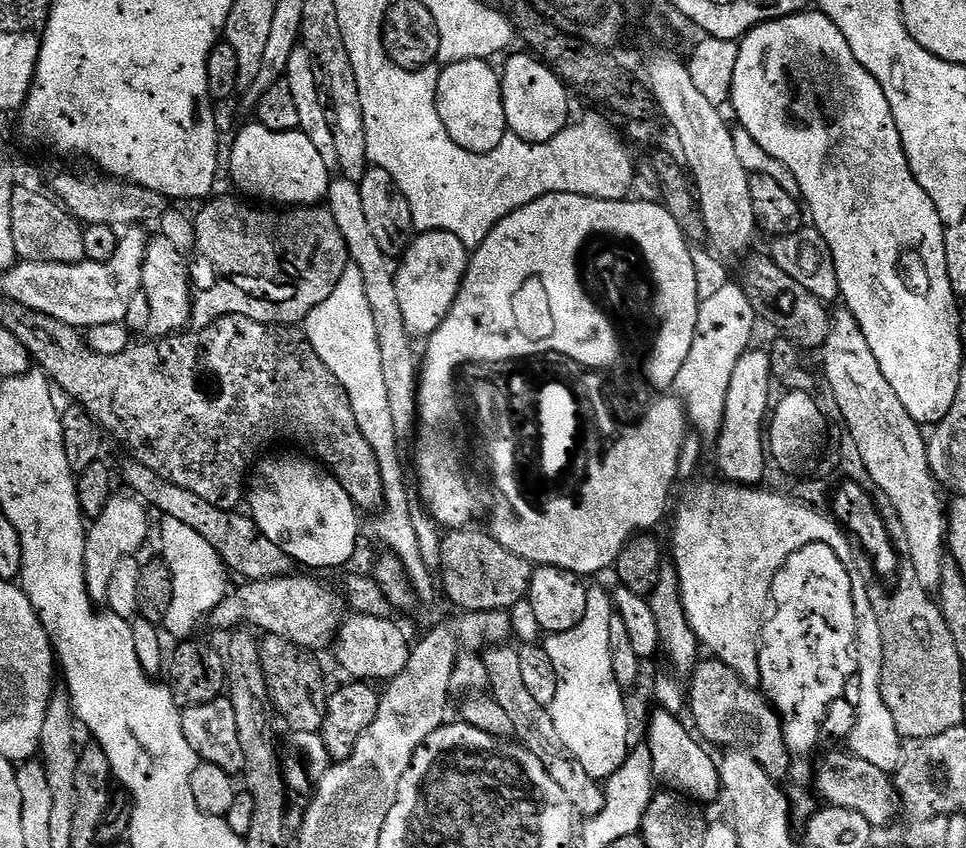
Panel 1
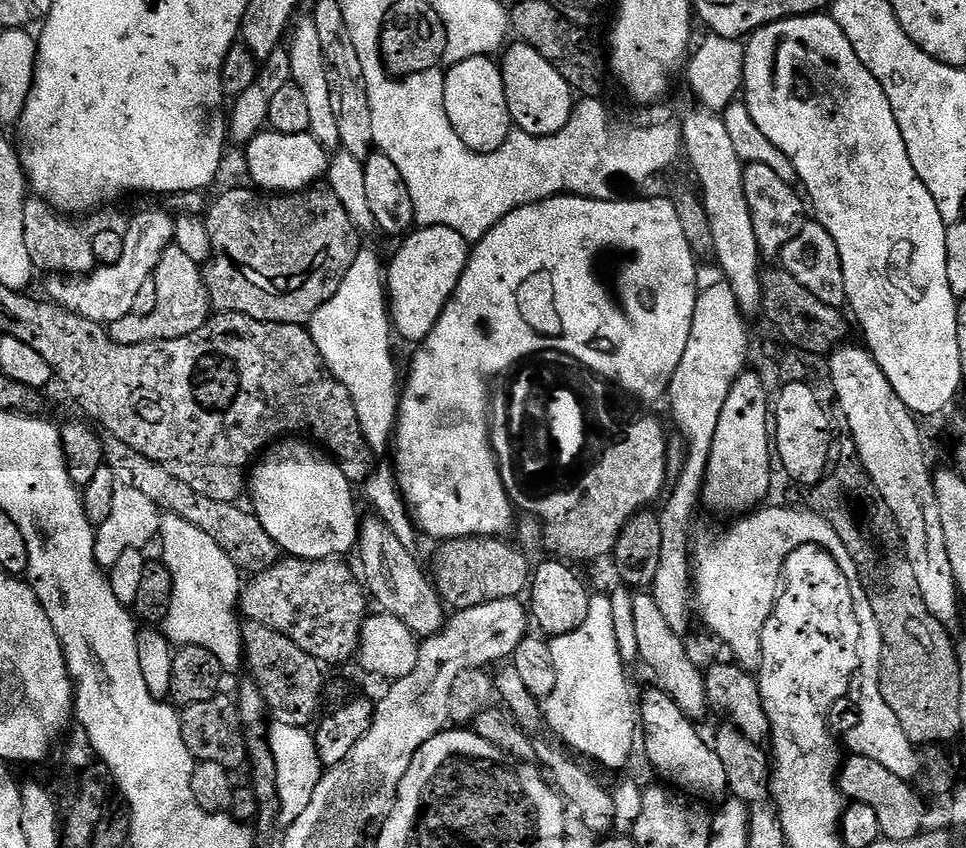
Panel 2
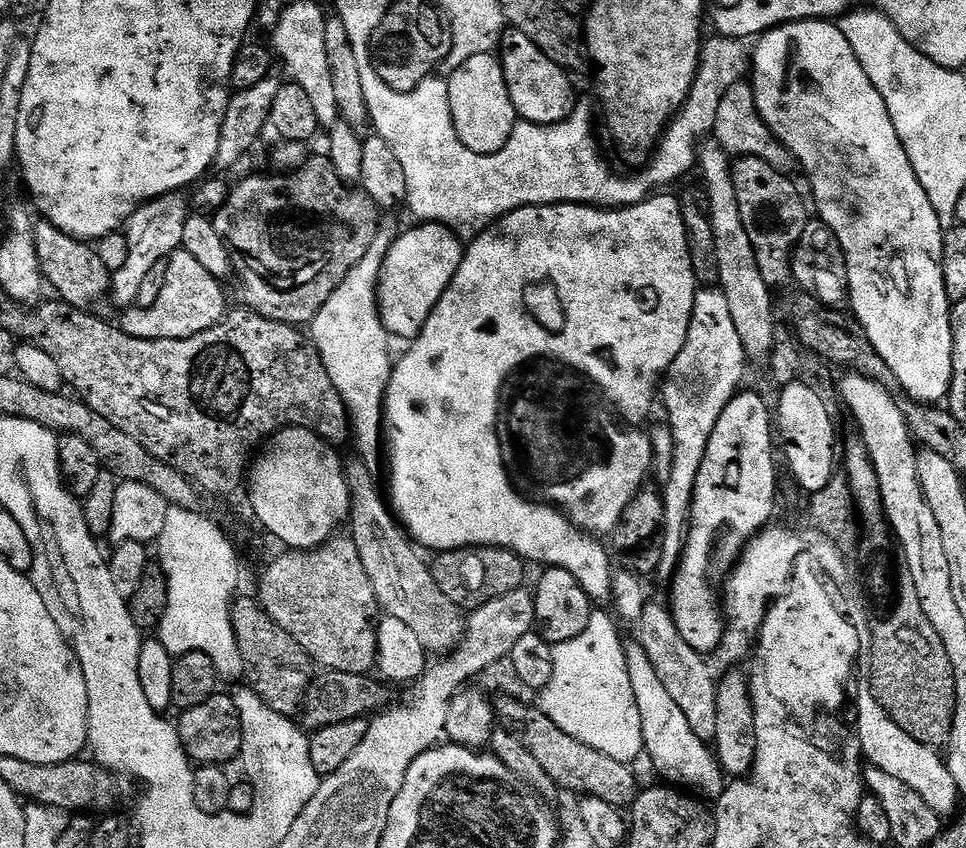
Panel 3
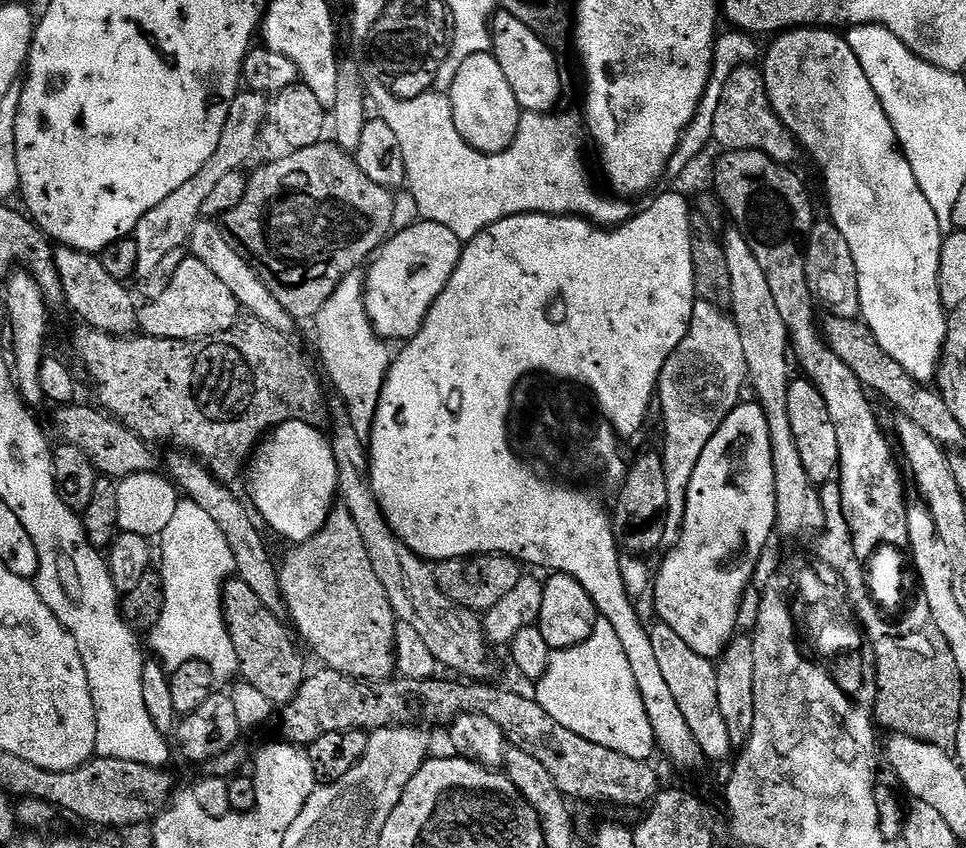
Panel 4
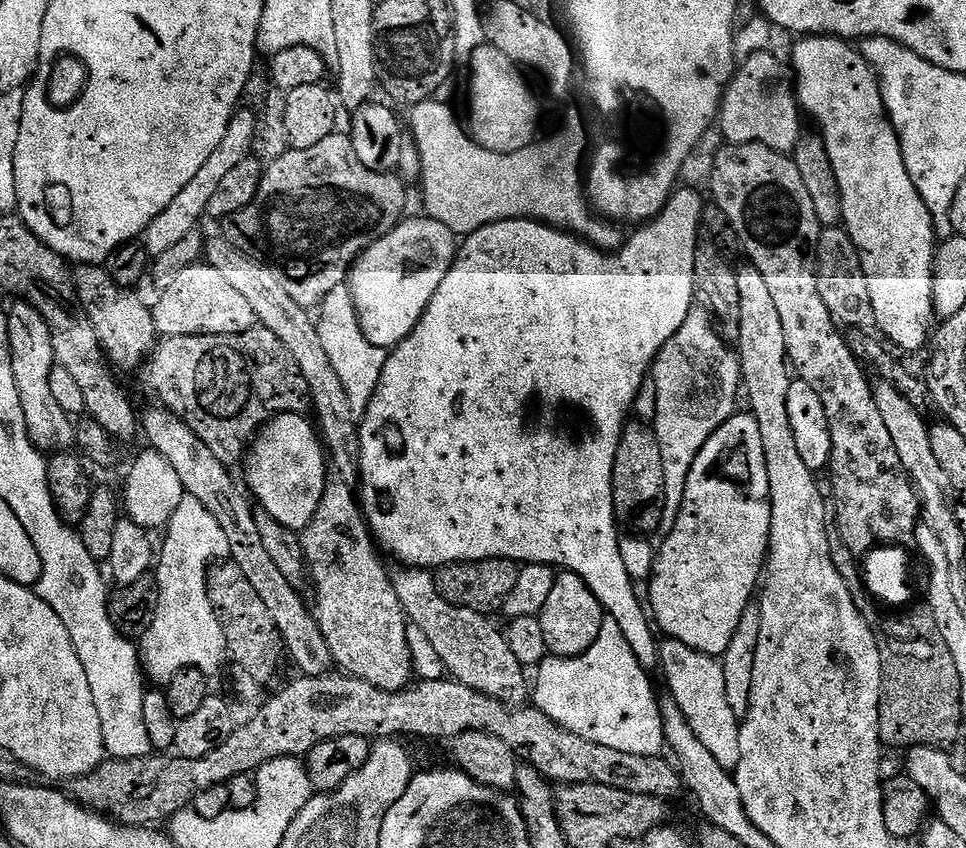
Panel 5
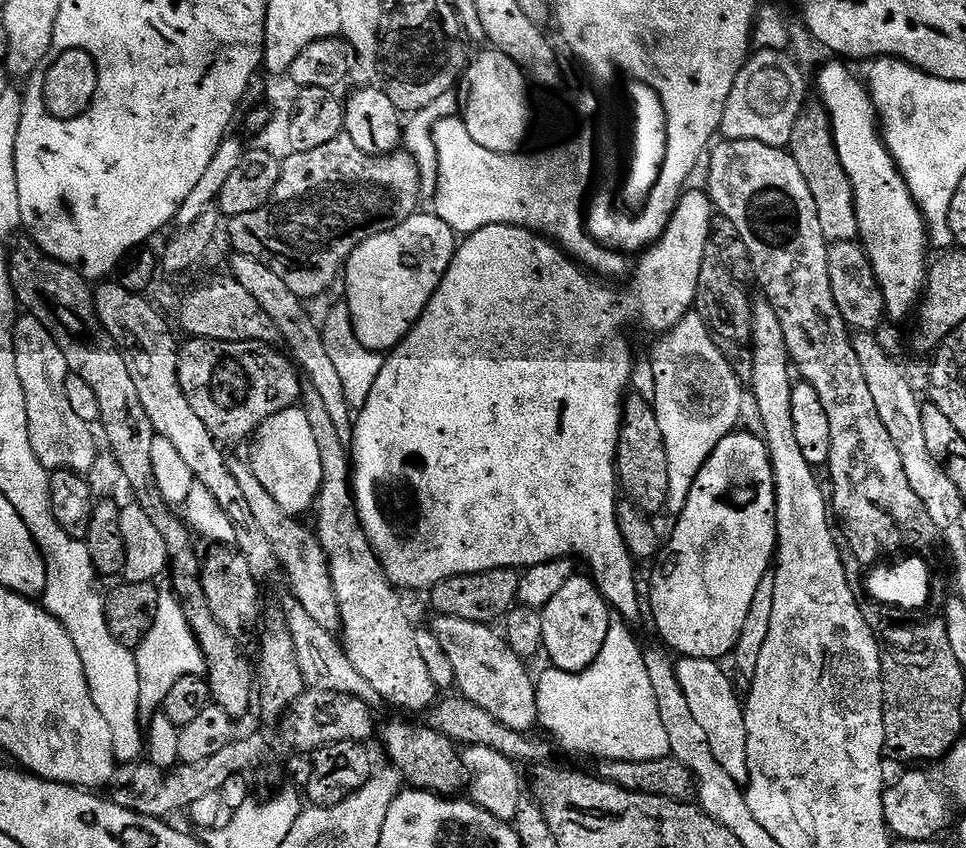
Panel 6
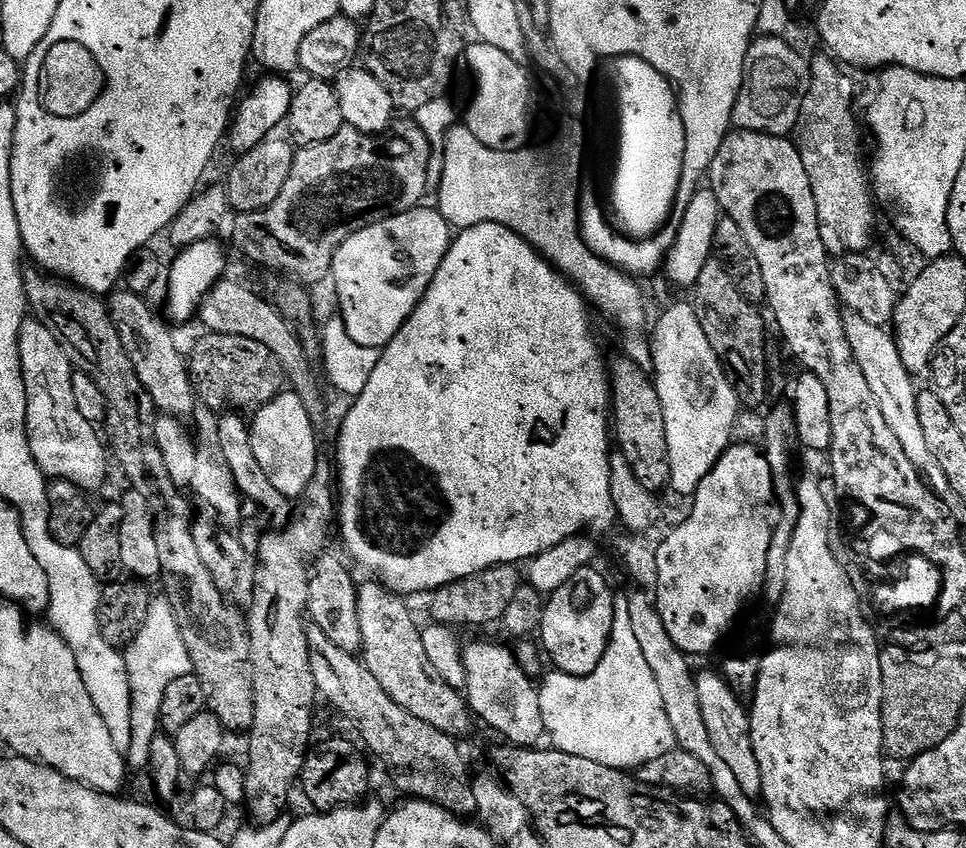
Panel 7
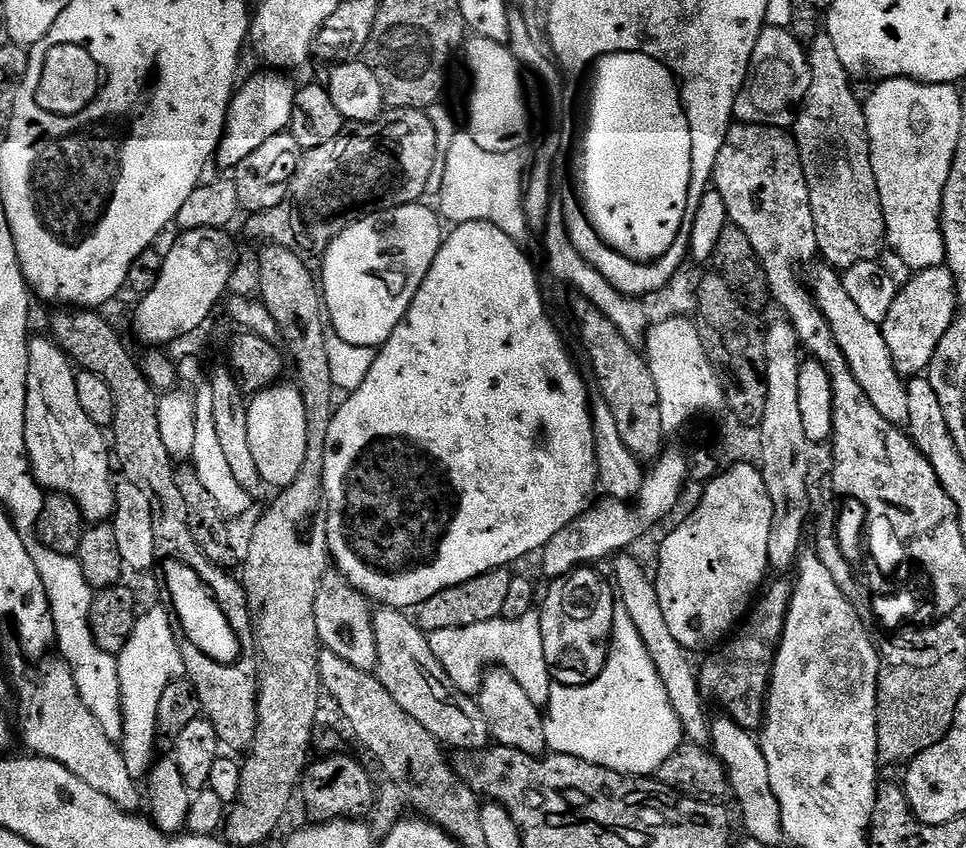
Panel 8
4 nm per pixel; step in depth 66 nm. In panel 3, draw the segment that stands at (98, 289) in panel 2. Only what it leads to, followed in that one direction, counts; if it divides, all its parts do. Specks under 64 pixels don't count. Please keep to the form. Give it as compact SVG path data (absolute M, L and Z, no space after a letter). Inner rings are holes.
M170 192L156 200L149 200L140 205L126 221L126 235L130 242L130 258L126 258L122 270L111 273L110 300L116 304L135 305L138 290L145 280L145 275L158 262L167 261L172 252L182 248L182 233L186 230L186 222L190 215L190 200L180 192Z

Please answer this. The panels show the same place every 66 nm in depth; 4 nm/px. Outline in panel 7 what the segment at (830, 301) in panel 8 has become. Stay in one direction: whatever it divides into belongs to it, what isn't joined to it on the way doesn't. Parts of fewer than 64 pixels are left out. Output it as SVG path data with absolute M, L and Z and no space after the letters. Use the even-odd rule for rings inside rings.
M850 311L844 312L844 329L846 330L846 342L850 342L850 350L854 350L854 362L862 370L866 383L874 393L874 399L878 407L882 409L882 418L886 418L886 426L902 442L906 449L915 449L914 446L923 445L922 425L918 418L918 387L912 381L913 373L902 366L902 358L898 358L898 346L891 331L870 326L858 314Z

